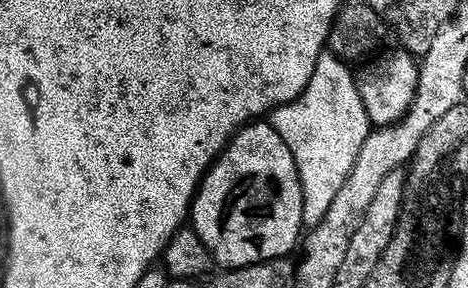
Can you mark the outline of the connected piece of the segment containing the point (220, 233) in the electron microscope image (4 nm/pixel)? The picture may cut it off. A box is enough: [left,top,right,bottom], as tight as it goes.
[193,123,305,269]

